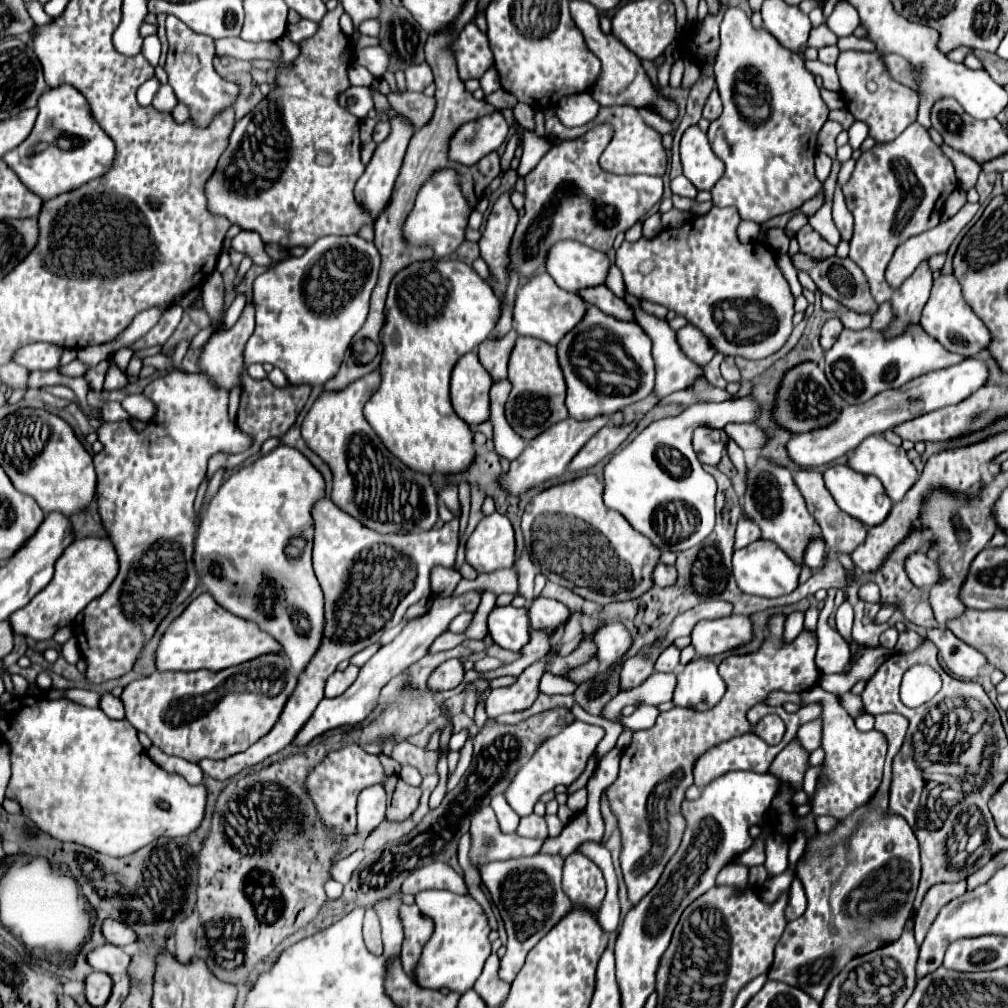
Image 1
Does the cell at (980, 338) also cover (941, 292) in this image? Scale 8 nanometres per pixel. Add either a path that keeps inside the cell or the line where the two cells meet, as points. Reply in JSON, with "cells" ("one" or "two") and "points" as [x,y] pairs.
{"cells":"one","points":[[973,323],[964,316]]}

